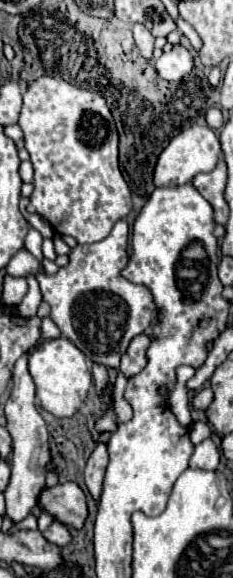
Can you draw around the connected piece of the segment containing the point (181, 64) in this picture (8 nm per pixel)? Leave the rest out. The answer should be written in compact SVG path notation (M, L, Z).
M177 44L171 52L165 52L159 60L155 60L155 70L169 82L183 80L193 70L193 56L185 46Z

